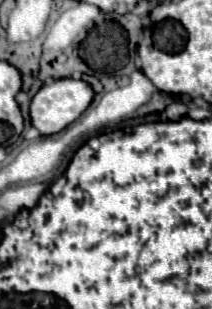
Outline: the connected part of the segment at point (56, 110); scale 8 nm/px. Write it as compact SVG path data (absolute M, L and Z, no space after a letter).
M53 80L33 96L29 106L31 124L43 134L57 134L75 122L91 104L93 88L83 80Z

